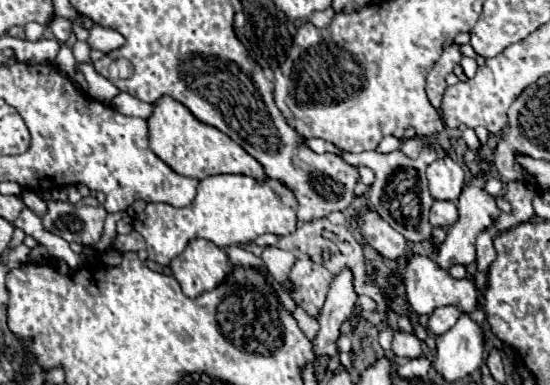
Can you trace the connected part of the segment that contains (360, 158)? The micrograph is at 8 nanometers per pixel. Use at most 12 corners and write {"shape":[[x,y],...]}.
{"shape":[[342,153],[354,167],[370,167],[368,199],[408,241],[432,241],[426,167],[392,153]]}

